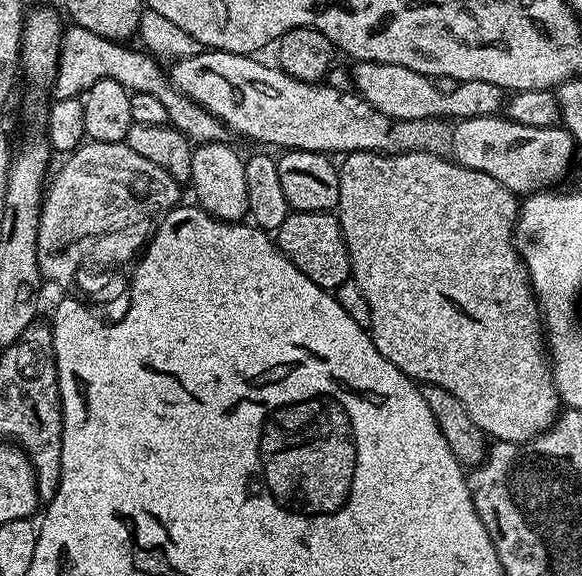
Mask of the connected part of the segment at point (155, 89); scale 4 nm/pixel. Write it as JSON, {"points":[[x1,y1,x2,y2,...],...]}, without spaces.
{"points":[[72,24,65,27,60,34,60,60,56,64,54,81,55,99,79,98,87,88,94,86,99,80,113,80,122,85,129,94,141,92,154,94,168,115,168,123,177,128,186,139,197,144,219,144,229,139,230,133,224,123,214,114,210,114,198,102,186,98,172,85,169,73,162,69,161,61,139,47,128,48,127,43,107,40,98,34,90,34,90,30,82,30,82,26]]}

